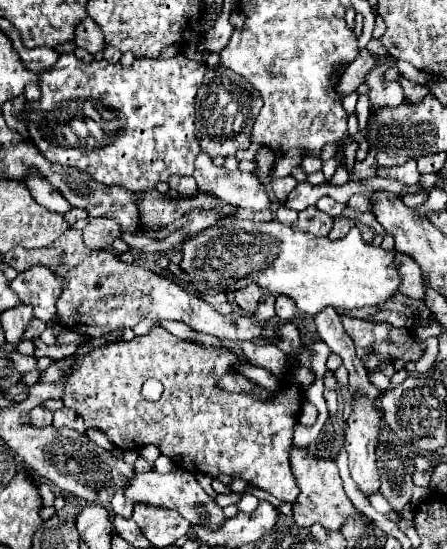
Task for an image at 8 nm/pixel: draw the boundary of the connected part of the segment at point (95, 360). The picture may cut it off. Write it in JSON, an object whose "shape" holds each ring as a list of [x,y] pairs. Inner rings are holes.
{"shape":[[[152,327],[148,335],[134,337],[132,341],[114,341],[102,347],[92,349],[90,353],[76,359],[74,367],[66,375],[66,391],[64,391],[64,407],[74,409],[86,427],[96,427],[108,435],[108,439],[120,449],[140,449],[140,445],[154,443],[160,447],[162,455],[170,457],[172,463],[180,469],[194,471],[194,473],[208,473],[216,477],[218,473],[238,475],[246,483],[268,491],[270,495],[278,497],[280,501],[294,503],[298,497],[298,483],[290,471],[290,449],[294,427],[300,417],[302,409],[302,387],[292,381],[290,373],[294,367],[288,369],[286,377],[280,381],[280,389],[276,391],[270,401],[260,401],[256,393],[228,393],[218,389],[218,379],[226,373],[234,373],[234,365],[250,363],[244,361],[236,351],[228,347],[208,347],[194,341],[184,341],[174,337],[162,327]],[[146,379],[160,379],[164,385],[164,393],[158,403],[144,401],[140,395],[142,381]]]}

